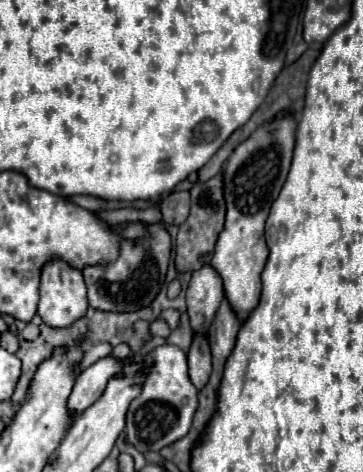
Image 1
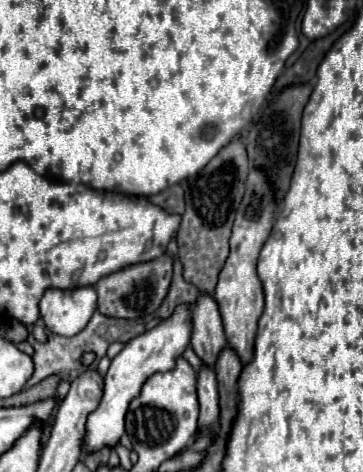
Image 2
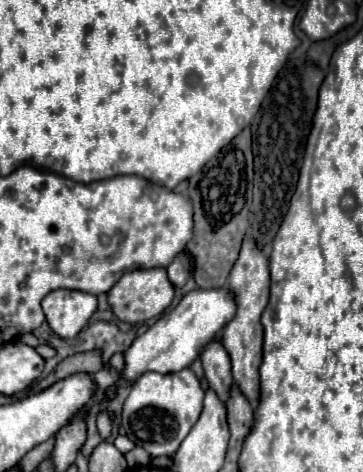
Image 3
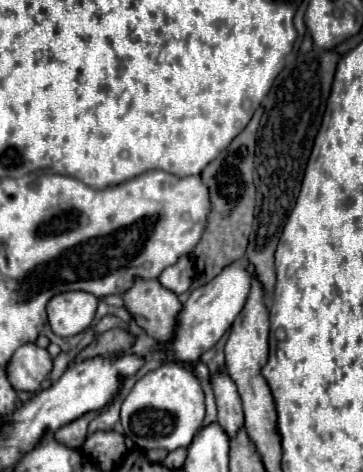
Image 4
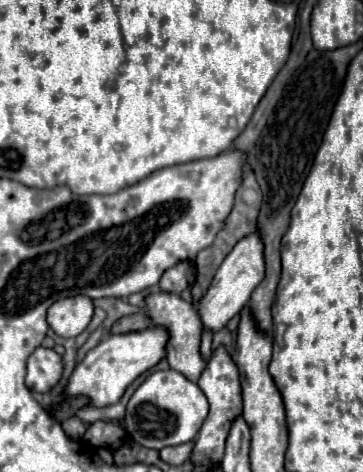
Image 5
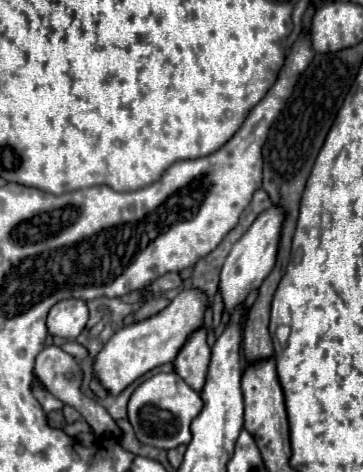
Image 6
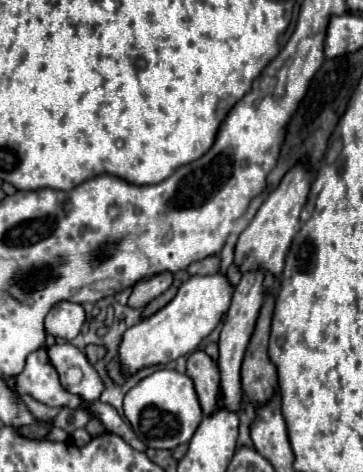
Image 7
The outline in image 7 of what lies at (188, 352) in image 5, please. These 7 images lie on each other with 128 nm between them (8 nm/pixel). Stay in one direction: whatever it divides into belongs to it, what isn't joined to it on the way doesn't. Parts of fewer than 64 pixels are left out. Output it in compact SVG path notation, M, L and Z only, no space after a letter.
M198 350L188 358L188 376L194 382L196 394L200 398L200 406L204 410L204 416L212 416L218 408L220 398L220 372L212 358L208 358L206 352Z

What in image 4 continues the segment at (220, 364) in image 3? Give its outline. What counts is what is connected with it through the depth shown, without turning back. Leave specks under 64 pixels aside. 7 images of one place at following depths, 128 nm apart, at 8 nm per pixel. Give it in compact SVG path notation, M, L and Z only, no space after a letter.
M222 370L212 374L212 388L216 396L218 406L218 424L224 428L226 436L232 440L240 428L244 428L244 414L242 414L242 402L236 390L236 384L230 380L230 376Z

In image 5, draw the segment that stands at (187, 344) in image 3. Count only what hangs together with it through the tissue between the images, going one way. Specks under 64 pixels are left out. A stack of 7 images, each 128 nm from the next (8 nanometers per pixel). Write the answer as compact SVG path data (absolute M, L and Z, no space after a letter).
M258 230L252 232L250 236L242 238L232 252L224 258L224 262L220 264L206 296L202 298L202 302L198 304L198 312L200 318L204 322L204 328L208 330L222 330L226 326L226 322L236 316L250 300L250 294L254 292L254 288L264 280L264 244L260 244L260 234Z

